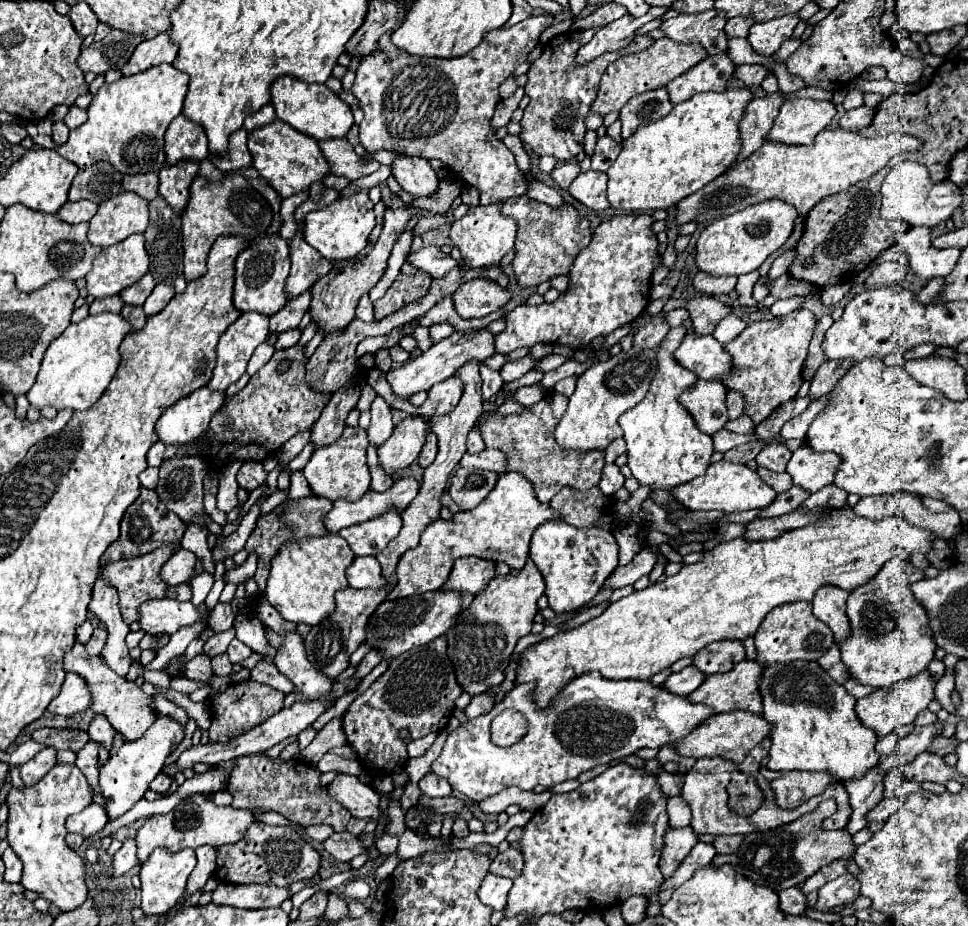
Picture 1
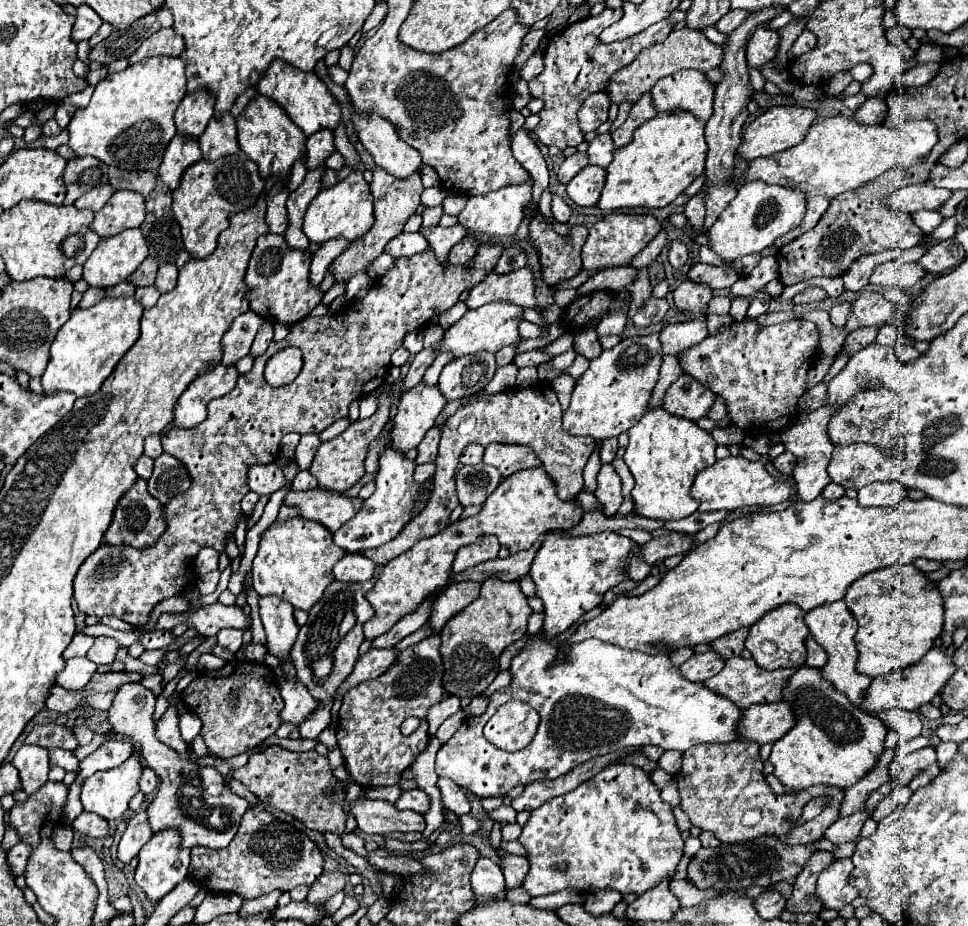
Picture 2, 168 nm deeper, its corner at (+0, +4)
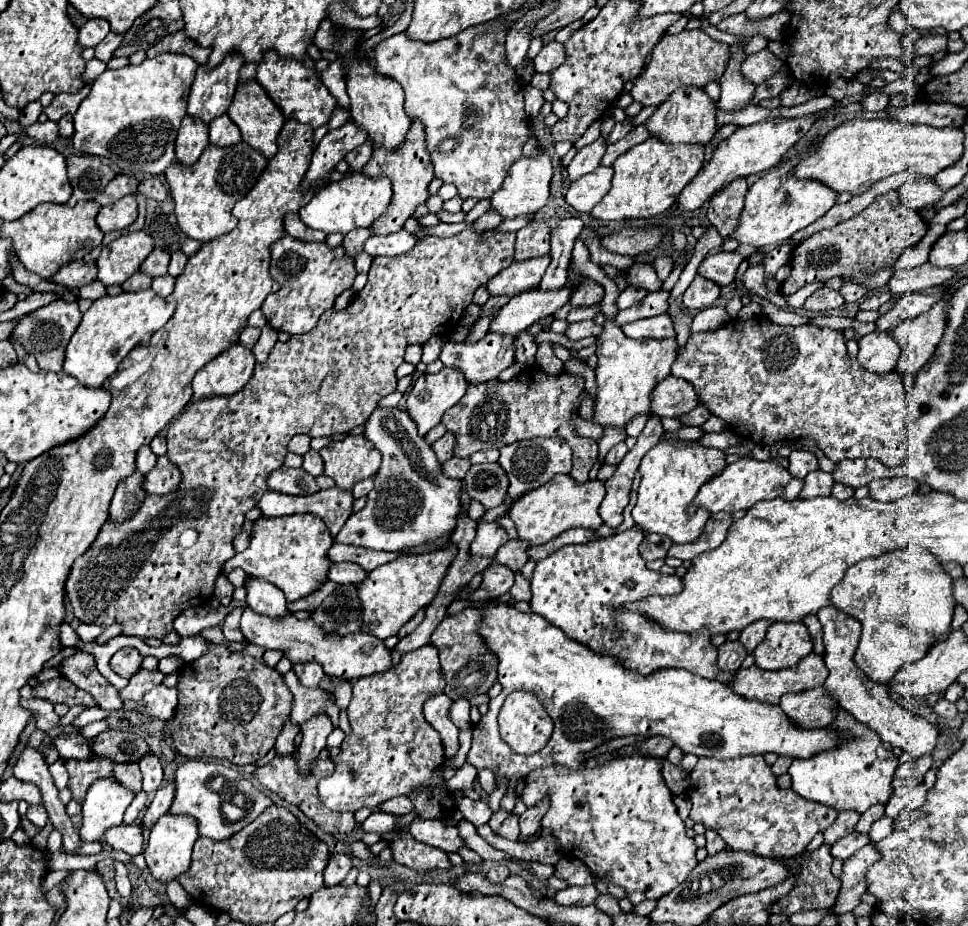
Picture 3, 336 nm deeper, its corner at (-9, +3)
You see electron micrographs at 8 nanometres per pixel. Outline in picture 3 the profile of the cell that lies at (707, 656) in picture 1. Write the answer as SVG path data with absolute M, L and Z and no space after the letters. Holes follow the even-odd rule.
M756 621L756 623L750 623L742 633L740 633L740 643L748 649L748 653L752 653L752 649L764 639L764 635L766 635L766 631L768 631L768 627L772 625L772 621Z

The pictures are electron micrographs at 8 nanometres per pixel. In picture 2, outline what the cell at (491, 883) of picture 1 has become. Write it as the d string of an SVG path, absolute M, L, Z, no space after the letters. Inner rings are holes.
M479 858L473 874L471 874L471 886L477 896L483 896L485 900L493 900L501 896L505 890L505 880L501 868L489 860L489 858Z

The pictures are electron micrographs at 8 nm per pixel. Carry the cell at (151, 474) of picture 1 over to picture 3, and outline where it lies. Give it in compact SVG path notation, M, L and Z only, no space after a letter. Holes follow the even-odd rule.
M148 445L140 447L136 453L136 469L140 473L148 473L154 467L154 463L156 463L156 455L152 453L152 449Z

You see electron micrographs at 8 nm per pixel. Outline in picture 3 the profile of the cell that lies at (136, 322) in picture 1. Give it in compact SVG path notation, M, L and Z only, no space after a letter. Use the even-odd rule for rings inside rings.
M168 275L156 277L156 279L152 281L152 289L154 289L160 297L168 297L168 295L172 293L172 289L174 289L174 277L168 277Z

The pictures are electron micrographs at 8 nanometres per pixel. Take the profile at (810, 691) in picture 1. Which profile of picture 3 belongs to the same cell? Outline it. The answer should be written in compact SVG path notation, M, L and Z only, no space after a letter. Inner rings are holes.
M844 709L838 711L838 719L832 727L840 733L840 745L832 751L814 755L810 759L796 759L790 765L792 789L808 801L830 805L836 811L864 813L872 805L886 805L892 797L892 777L898 767L898 759L892 753L892 745L882 743L878 733L858 723Z

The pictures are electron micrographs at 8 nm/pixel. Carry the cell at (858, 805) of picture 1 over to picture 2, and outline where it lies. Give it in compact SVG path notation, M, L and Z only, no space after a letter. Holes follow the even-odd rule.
M863 808L859 812L855 812L855 816L847 816L847 818L839 818L833 826L827 828L825 832L825 838L831 840L833 844L843 844L843 842L849 842L849 840L857 840L859 838L859 832L861 832L861 826L863 822L871 818L871 814Z

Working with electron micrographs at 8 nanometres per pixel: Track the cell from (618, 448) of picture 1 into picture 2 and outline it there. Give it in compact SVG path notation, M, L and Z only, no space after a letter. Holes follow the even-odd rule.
M607 438L601 444L601 462L613 462L615 460L615 452L617 452L617 438Z

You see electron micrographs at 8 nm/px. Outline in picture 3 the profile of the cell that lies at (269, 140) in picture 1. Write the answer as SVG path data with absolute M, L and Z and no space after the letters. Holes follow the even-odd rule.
M246 81L246 83L238 83L236 87L236 93L234 93L234 99L228 107L228 117L236 123L236 127L240 129L242 133L242 139L252 145L256 151L260 151L266 159L270 159L276 151L278 151L278 145L276 145L276 137L284 125L284 115L282 111L274 105L274 101L268 97L268 93L254 81Z

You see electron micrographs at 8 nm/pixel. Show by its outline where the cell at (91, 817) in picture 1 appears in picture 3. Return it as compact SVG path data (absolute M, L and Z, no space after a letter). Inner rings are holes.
M120 825L120 827L112 827L104 833L106 843L112 849L120 849L126 851L128 855L140 855L144 849L144 835L142 835L142 827L140 825Z

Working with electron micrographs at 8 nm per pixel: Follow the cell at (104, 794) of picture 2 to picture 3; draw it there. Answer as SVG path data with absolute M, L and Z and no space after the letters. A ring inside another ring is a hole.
M114 779L96 781L86 795L82 805L82 827L80 839L82 841L98 841L104 849L108 849L104 841L104 831L122 823L122 815L126 807L132 803L134 795L124 789L122 783Z

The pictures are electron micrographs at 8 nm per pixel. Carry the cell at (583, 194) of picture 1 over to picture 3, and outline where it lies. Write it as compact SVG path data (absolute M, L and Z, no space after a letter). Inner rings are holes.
M598 167L596 171L578 177L566 191L566 203L580 213L590 213L592 207L606 195L612 183L612 167Z

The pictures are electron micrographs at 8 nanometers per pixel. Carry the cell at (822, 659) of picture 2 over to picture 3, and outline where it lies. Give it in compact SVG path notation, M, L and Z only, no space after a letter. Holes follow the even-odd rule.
M812 615L812 617L804 617L802 623L808 627L808 633L810 633L812 641L814 641L814 651L822 655L824 653L824 645L822 645L822 627L820 627L820 621Z

